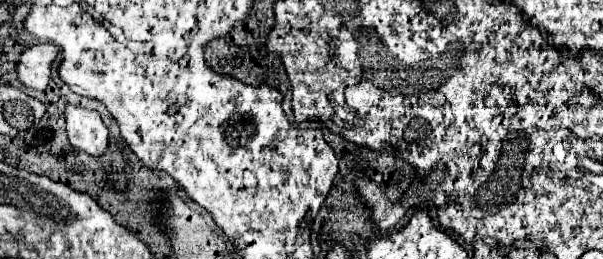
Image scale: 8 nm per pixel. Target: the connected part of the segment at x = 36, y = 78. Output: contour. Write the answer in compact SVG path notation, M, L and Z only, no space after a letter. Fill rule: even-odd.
M50 43L28 47L18 61L18 77L26 87L34 87L46 91L50 83L50 69L54 59L58 57L58 47Z

